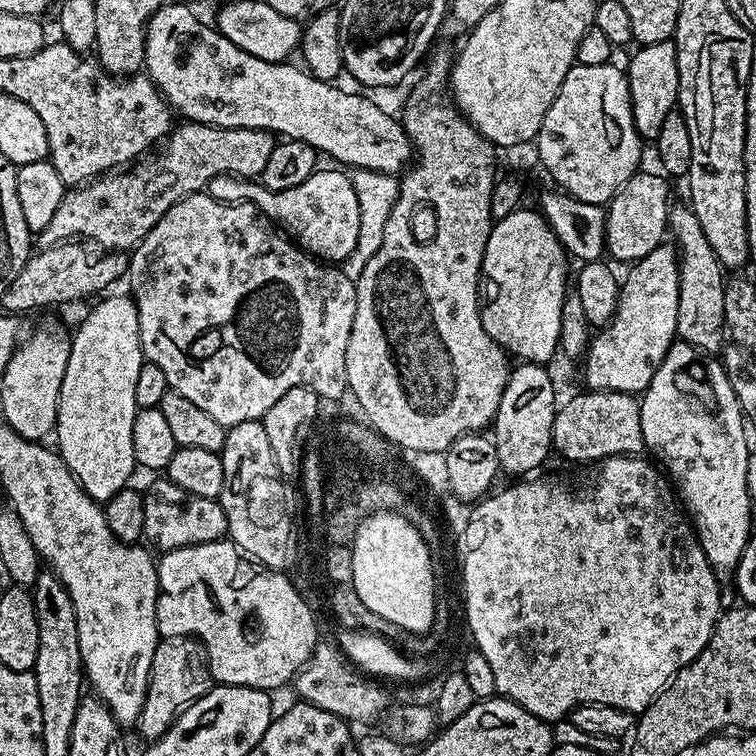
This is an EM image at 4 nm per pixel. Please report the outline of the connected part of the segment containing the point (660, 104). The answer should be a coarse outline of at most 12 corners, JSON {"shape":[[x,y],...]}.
{"shape":[[672,40],[626,64],[634,126],[655,141],[680,98]]}

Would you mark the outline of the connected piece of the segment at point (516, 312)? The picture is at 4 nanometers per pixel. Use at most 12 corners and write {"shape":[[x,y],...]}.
{"shape":[[539,211],[493,223],[482,326],[530,364],[560,348],[568,253]]}

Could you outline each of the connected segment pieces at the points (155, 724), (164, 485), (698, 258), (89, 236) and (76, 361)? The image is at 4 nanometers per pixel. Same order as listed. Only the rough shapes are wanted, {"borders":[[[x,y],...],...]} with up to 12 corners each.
{"borders":[[[161,639],[138,721],[157,740],[214,686],[203,644]],[[166,478],[143,489],[143,539],[189,548],[228,536],[219,499]],[[687,203],[669,207],[680,258],[677,337],[726,344],[726,269]],[[173,127],[69,187],[39,243],[127,253],[210,178],[263,177],[260,128]],[[136,301],[71,333],[55,447],[97,502],[129,487]]]}

